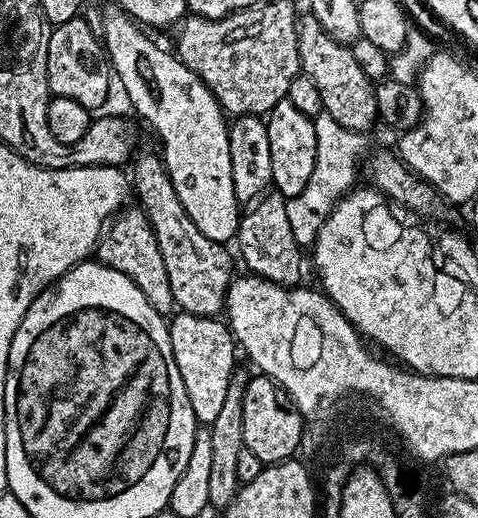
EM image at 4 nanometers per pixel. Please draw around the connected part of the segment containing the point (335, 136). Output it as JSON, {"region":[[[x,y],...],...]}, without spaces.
{"region":[[[324,111],[313,118],[313,122],[316,131],[316,167],[312,167],[312,179],[308,187],[300,191],[300,195],[289,198],[286,203],[292,235],[296,235],[296,243],[303,247],[313,246],[320,235],[320,227],[324,227],[324,219],[328,219],[339,201],[355,188],[354,176],[358,173],[358,160],[366,149],[365,132],[340,127],[340,123],[336,123],[336,119]]]}

